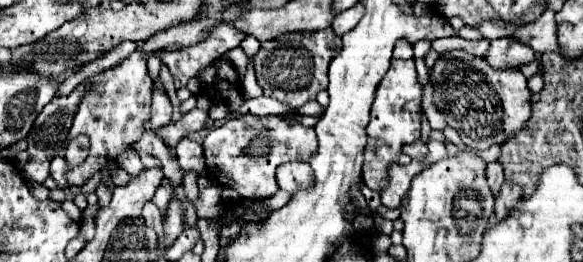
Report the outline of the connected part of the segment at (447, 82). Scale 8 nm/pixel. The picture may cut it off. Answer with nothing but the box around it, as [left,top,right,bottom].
[432,51,532,151]

